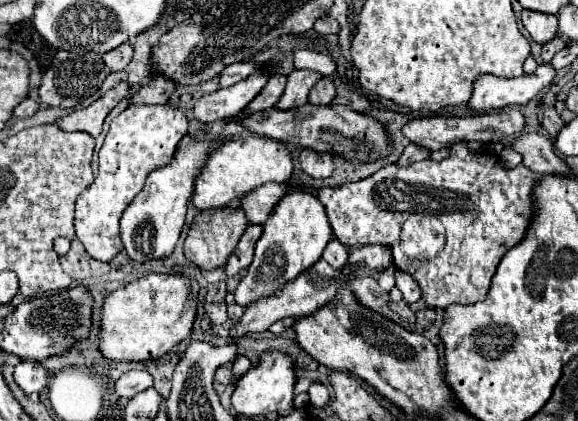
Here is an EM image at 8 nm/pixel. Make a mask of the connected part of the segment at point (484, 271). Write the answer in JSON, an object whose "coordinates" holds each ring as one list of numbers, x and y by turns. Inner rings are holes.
{"coordinates":[[455,144,451,146,451,156,445,160,421,160,411,164,409,168,399,168,397,164,387,164,379,172,375,172,369,178,363,178,353,184,343,186,323,186,309,190,319,202,325,206,329,224,333,228,333,234,347,246,365,246,365,244,383,244,393,248,395,266,407,274,411,274,421,292,423,300,431,308,447,308,449,304,475,304,479,300,485,300,489,292,491,278,497,270,497,264,505,256,507,250,511,250,523,236,529,226,529,214,531,214,531,188,535,186,535,180,539,180,541,174,531,172,523,164,515,168,503,168,499,164,499,158,485,152,469,152,467,144],[411,214,431,214,439,218,439,222,445,226,445,246,443,250,431,258,431,260,413,260,409,258,399,244,399,234,405,224,405,218]]}

